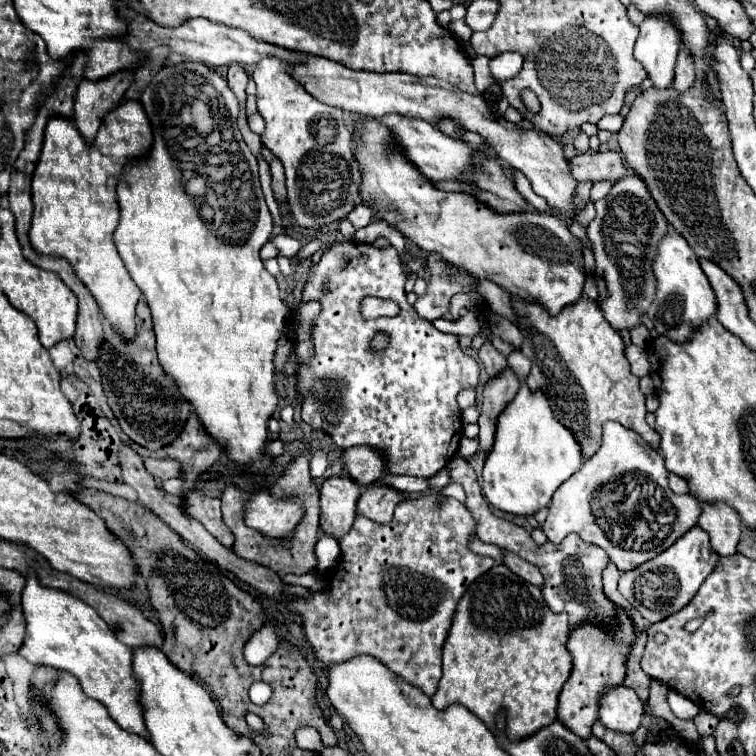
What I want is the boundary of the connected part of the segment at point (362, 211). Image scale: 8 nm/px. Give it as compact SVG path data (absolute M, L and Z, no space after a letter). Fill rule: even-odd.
M359 204L349 216L347 216L347 220L359 230L359 228L365 228L365 226L369 226L371 224L371 210L367 208L367 206L363 206L363 204Z

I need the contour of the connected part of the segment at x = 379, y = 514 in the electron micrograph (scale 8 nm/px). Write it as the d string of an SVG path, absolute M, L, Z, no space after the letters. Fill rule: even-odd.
M369 484L357 502L357 512L367 516L375 524L389 524L395 512L395 506L403 500L403 494L379 484Z

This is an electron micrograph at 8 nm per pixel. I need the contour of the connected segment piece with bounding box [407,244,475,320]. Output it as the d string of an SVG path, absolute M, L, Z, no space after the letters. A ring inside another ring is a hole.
M407 244L407 252L415 258L425 260L425 266L429 270L429 284L423 296L417 298L415 310L421 318L435 320L449 312L449 300L459 292L475 290L475 276L469 272L457 270L447 260L441 260L439 254L425 254L415 244Z

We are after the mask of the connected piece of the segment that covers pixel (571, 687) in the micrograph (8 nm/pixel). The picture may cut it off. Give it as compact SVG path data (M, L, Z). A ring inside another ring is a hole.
M619 612L617 626L611 630L603 630L597 624L585 624L581 628L573 628L567 648L573 656L573 672L565 682L565 688L559 696L557 720L569 728L579 738L587 740L591 736L593 724L599 720L599 698L609 688L623 684L625 678L625 652L629 652L629 618Z

